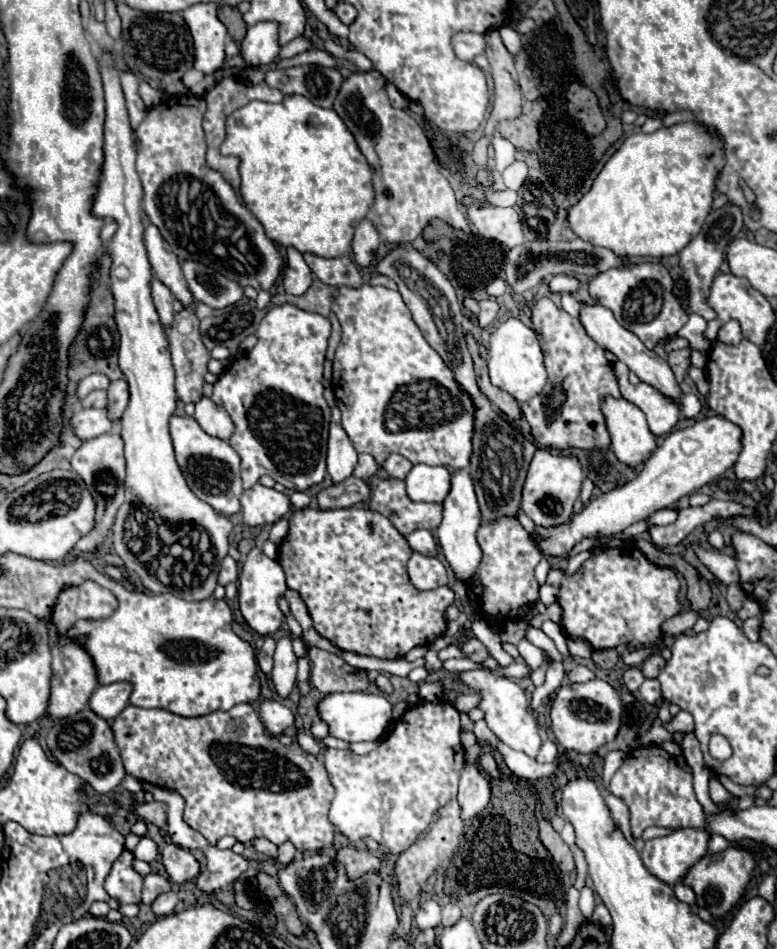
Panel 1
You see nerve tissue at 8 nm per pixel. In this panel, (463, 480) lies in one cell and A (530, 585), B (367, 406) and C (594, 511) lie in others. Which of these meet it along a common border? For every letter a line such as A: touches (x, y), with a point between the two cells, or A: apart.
A: touches (480, 549)
B: touches (460, 468)
C: apart

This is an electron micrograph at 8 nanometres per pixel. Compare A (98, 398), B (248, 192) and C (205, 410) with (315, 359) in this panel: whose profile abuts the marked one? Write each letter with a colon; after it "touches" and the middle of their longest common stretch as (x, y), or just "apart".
A: apart
B: apart
C: touches (227, 414)

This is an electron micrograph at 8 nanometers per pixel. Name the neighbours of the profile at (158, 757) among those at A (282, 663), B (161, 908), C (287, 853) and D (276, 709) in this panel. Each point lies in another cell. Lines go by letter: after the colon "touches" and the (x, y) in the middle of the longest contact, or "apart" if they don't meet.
A: apart
B: apart
C: touches (291, 844)
D: touches (264, 726)

